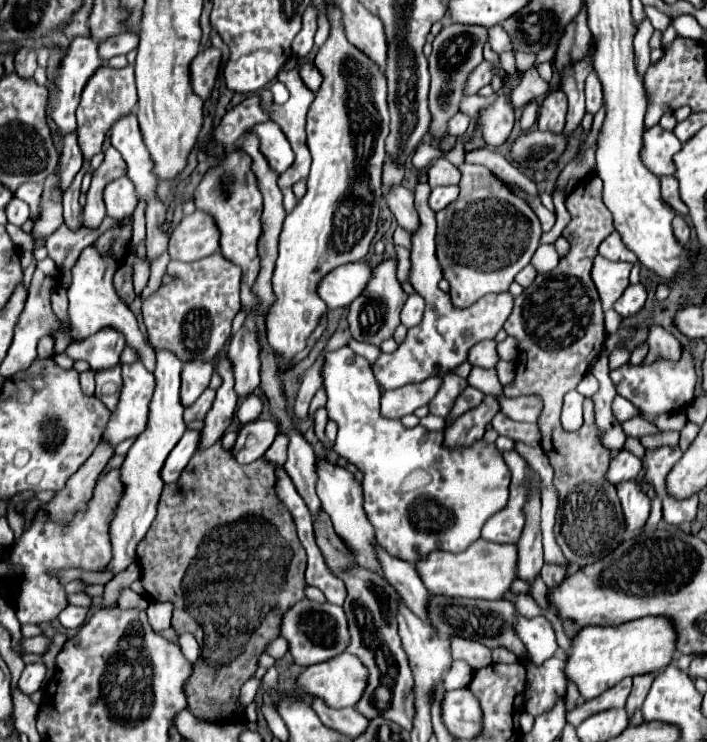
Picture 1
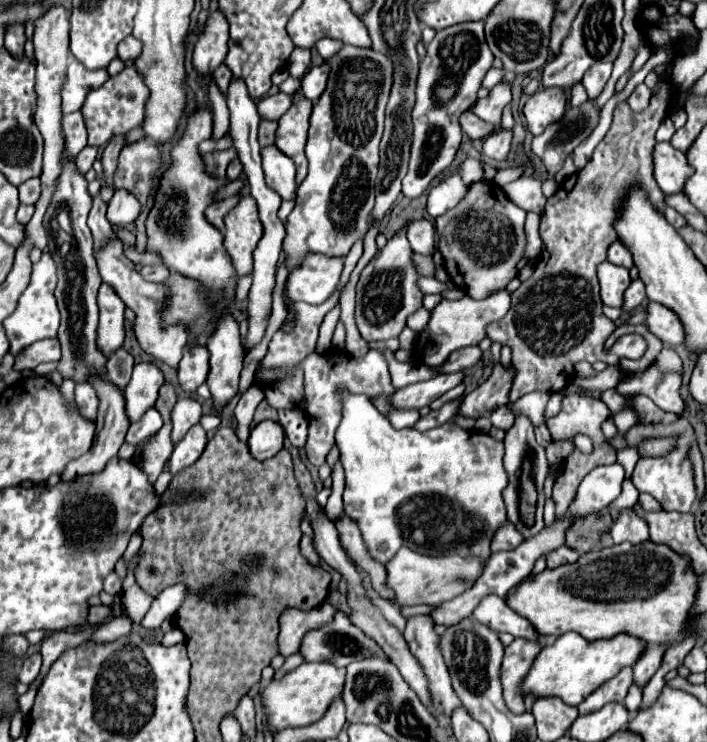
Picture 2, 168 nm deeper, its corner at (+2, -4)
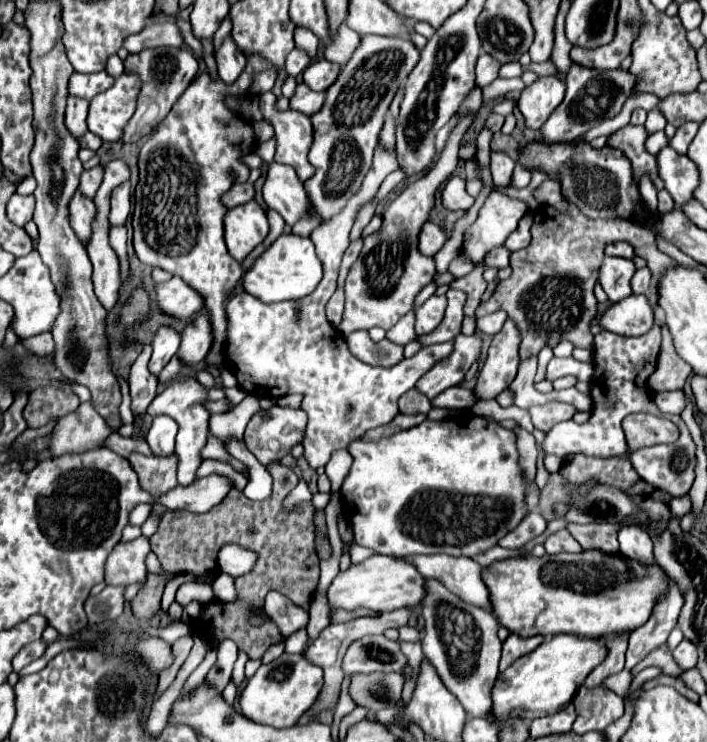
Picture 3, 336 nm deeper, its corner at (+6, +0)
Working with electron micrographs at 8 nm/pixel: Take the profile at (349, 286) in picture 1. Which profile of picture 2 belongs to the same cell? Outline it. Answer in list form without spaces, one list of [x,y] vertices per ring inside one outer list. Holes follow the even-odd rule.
[[[310,255],[300,269],[288,275],[286,295],[292,301],[320,305],[338,289],[342,267],[342,259]]]

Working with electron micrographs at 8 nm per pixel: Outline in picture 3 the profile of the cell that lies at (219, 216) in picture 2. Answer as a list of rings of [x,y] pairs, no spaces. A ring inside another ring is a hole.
[[[236,183],[224,197],[222,197],[222,203],[226,207],[236,207],[236,205],[242,205],[242,203],[248,203],[254,199],[254,185],[252,183]]]

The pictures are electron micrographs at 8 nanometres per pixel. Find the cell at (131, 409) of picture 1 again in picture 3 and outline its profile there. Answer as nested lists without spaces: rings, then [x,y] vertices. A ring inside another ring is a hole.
[[[160,327],[152,341],[152,359],[148,363],[150,371],[158,375],[162,367],[178,353],[180,347],[180,333],[174,327]]]

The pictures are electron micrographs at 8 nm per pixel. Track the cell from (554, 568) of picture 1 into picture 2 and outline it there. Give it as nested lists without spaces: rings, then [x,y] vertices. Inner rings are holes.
[[[562,545],[562,547],[558,547],[558,549],[554,549],[546,555],[546,563],[548,563],[548,569],[554,569],[554,567],[560,567],[560,565],[566,565],[566,563],[576,563],[578,557],[580,555],[576,551]]]

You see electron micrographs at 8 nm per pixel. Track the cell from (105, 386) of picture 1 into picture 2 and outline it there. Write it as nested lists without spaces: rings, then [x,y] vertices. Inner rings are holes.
[[[118,349],[108,363],[104,365],[108,369],[108,379],[112,385],[116,385],[119,390],[124,390],[128,385],[128,379],[132,375],[132,367],[134,367],[134,357],[126,351],[126,349]]]

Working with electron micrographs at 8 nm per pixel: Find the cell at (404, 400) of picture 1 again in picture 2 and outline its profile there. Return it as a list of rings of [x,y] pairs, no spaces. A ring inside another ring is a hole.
[[[442,373],[430,381],[406,385],[402,389],[396,389],[390,403],[394,409],[422,409],[442,393],[456,387],[462,381],[462,377],[462,373]]]

